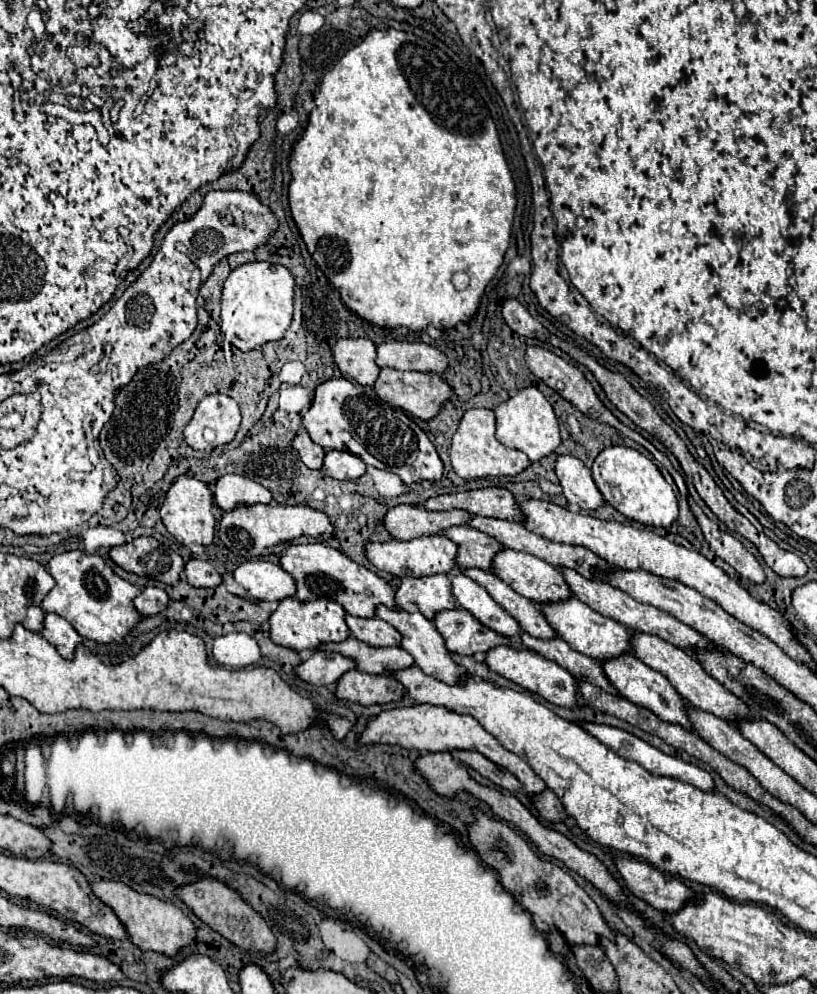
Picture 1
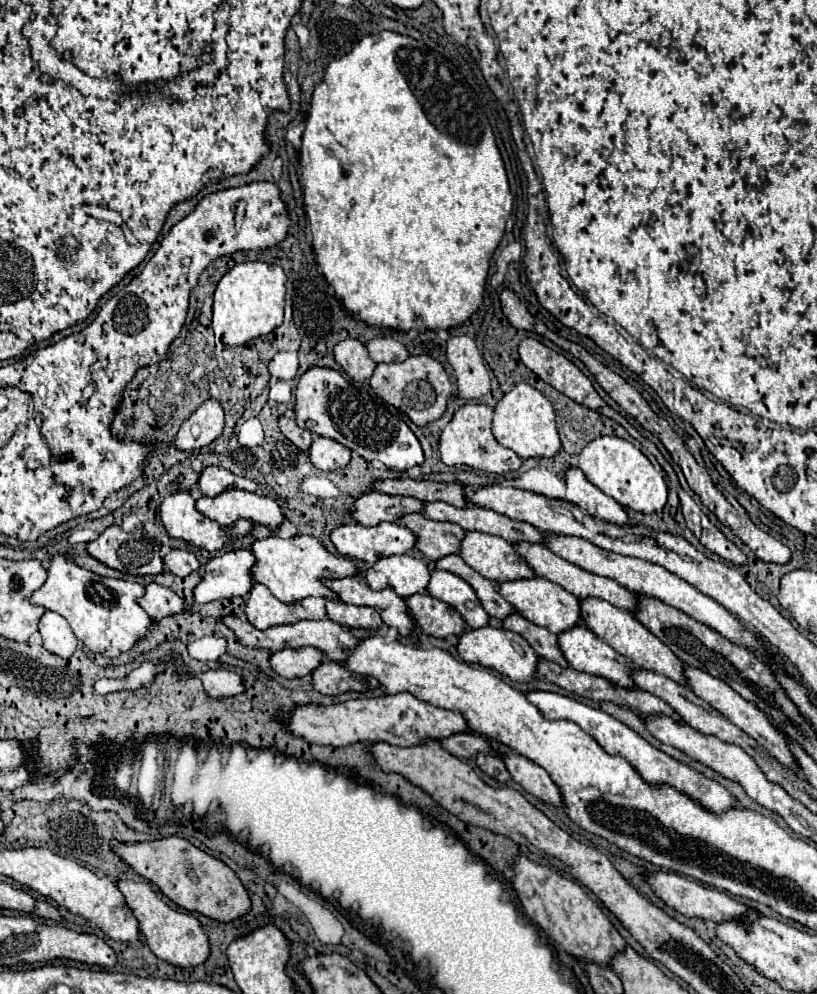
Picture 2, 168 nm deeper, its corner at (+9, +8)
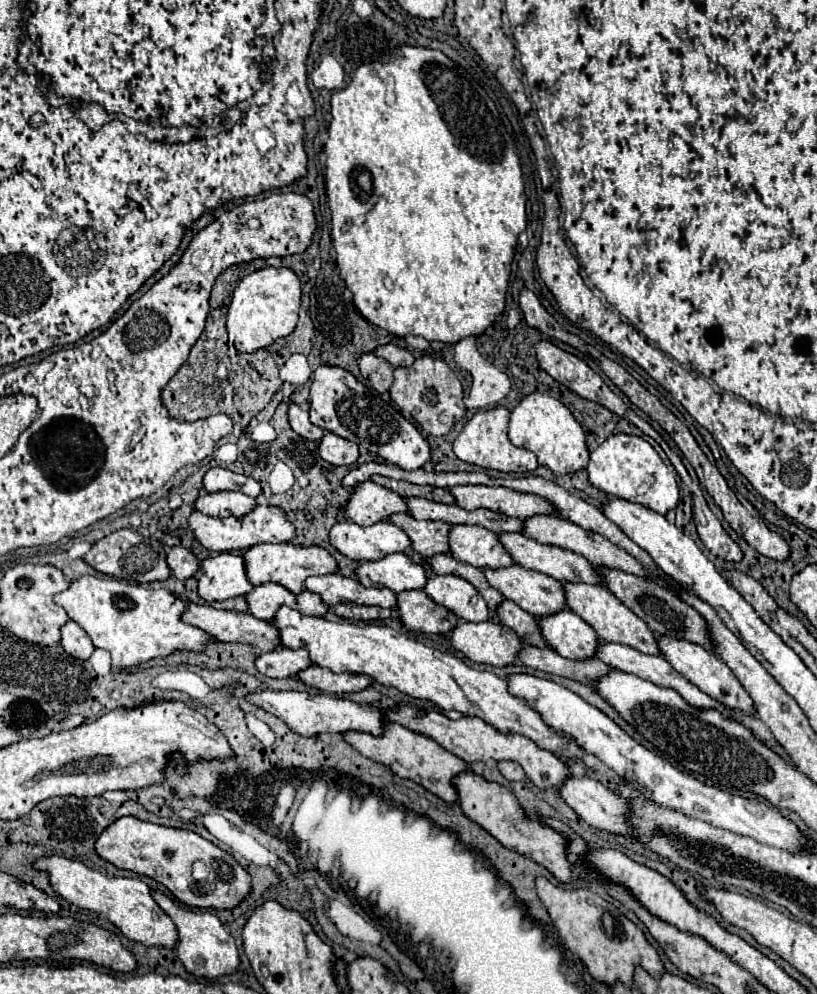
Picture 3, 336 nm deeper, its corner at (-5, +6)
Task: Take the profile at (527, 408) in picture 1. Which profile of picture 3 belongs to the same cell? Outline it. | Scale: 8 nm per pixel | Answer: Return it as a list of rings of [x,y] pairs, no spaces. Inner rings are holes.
[[[542,392],[524,396],[520,404],[512,410],[508,438],[514,446],[534,452],[538,464],[548,466],[556,474],[570,474],[588,466],[588,448],[580,424],[560,400]]]

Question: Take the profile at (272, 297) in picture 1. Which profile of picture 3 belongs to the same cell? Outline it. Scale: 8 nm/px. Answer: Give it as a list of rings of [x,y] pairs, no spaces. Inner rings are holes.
[[[262,268],[244,276],[228,306],[228,338],[240,352],[256,352],[274,340],[288,336],[298,322],[300,280],[290,268]]]

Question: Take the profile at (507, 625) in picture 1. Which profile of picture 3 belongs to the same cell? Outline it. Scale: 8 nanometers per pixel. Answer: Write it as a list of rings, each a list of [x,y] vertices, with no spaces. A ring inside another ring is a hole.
[[[430,576],[424,592],[466,622],[486,622],[488,606],[480,592],[460,576]]]

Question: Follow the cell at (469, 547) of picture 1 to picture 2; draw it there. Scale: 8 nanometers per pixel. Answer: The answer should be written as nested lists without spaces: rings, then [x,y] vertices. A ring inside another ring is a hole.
[[[406,514],[400,522],[416,536],[416,548],[430,560],[440,560],[460,550],[464,530],[452,522],[428,520],[422,514]]]

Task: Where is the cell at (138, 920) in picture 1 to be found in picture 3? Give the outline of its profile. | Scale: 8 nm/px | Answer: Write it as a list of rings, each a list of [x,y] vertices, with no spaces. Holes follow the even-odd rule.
[[[154,890],[152,892],[152,898],[154,902],[172,918],[176,930],[178,930],[178,940],[176,940],[176,956],[178,960],[184,964],[184,968],[198,976],[198,978],[218,978],[218,976],[224,976],[224,974],[232,974],[240,960],[238,960],[238,948],[234,944],[234,938],[224,930],[222,922],[218,920],[216,914],[212,912],[192,912],[190,908],[182,906],[182,904],[176,904],[174,900],[170,900],[166,894]]]

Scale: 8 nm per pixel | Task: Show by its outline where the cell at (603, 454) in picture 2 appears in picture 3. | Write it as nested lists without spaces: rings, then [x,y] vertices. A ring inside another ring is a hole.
[[[614,434],[606,438],[590,454],[590,464],[586,470],[590,482],[610,496],[642,504],[658,514],[666,514],[668,510],[674,510],[678,506],[676,474],[668,470],[658,452],[640,436]]]

